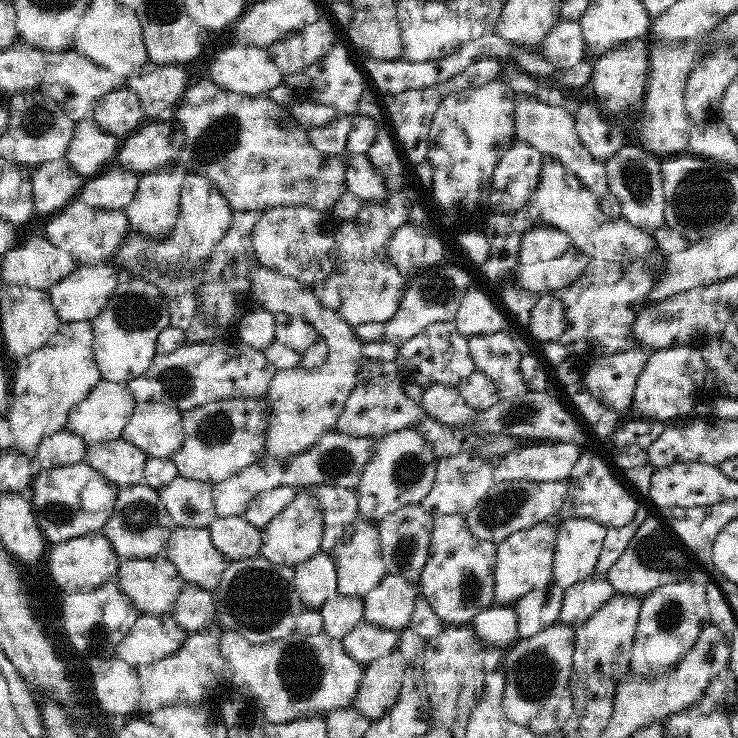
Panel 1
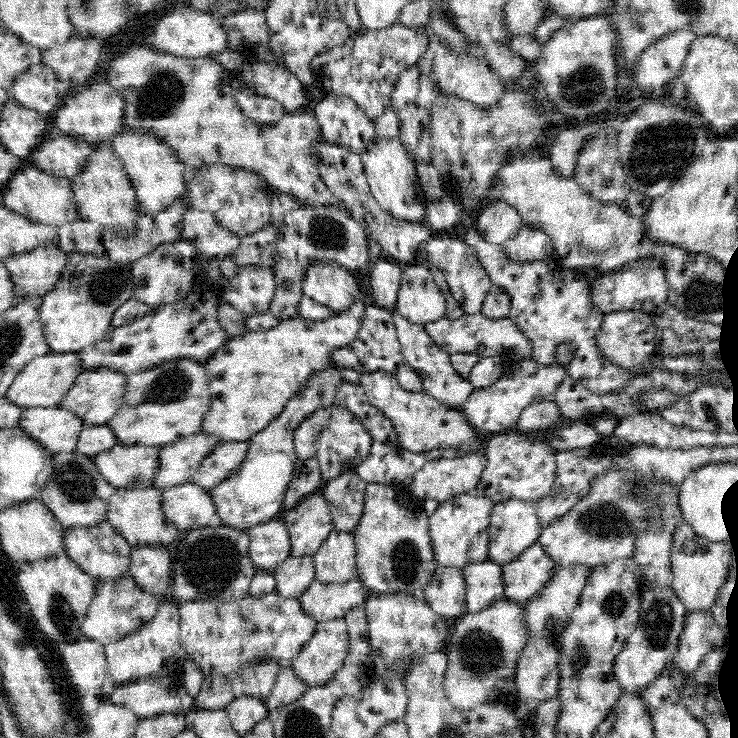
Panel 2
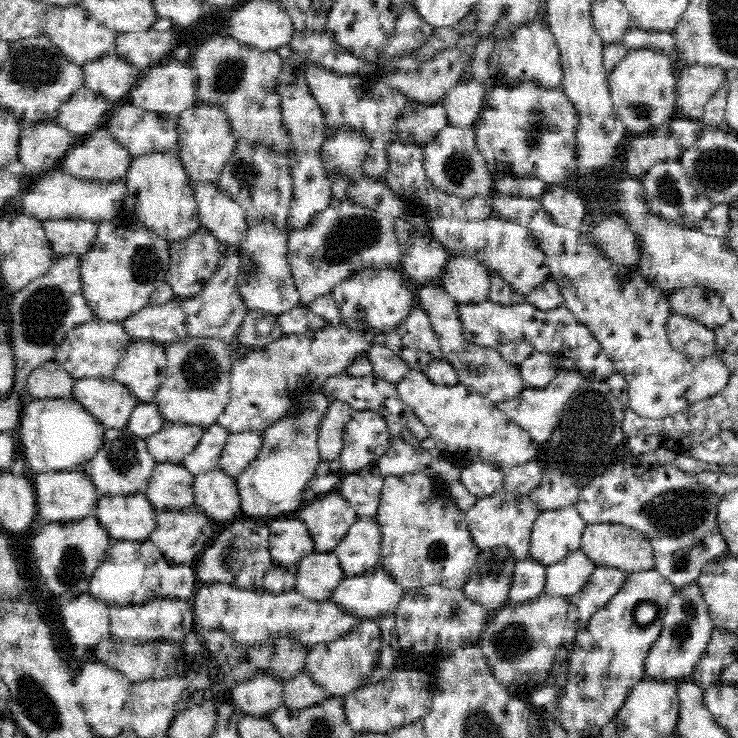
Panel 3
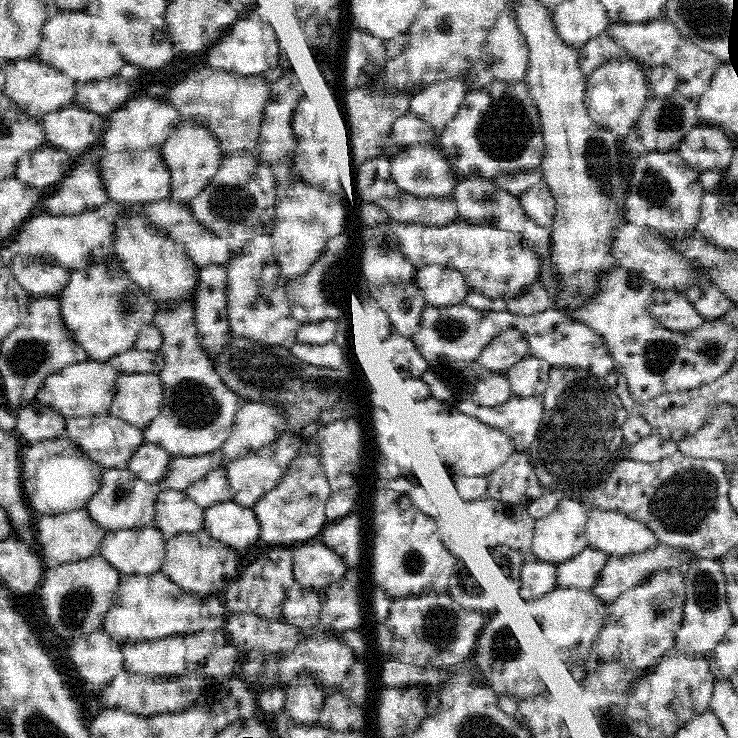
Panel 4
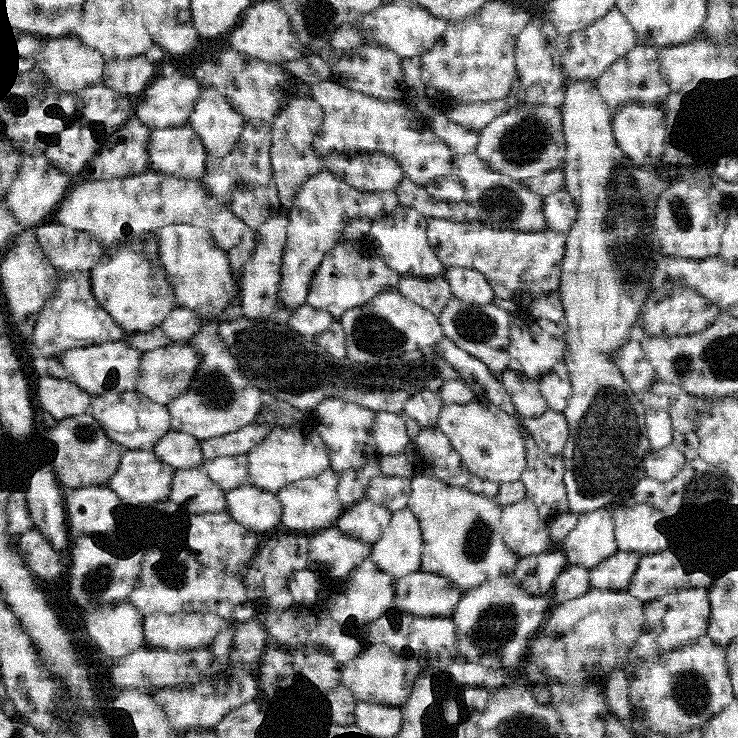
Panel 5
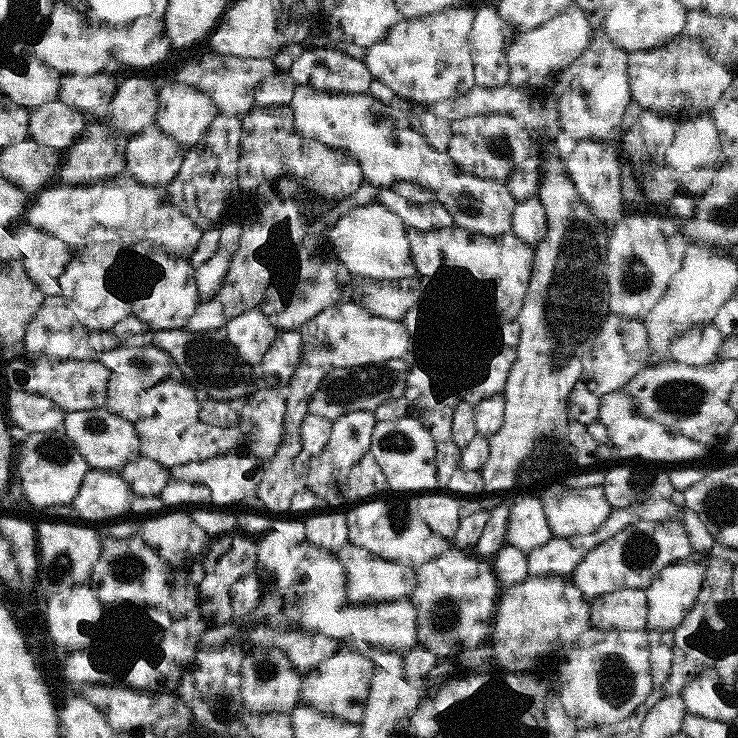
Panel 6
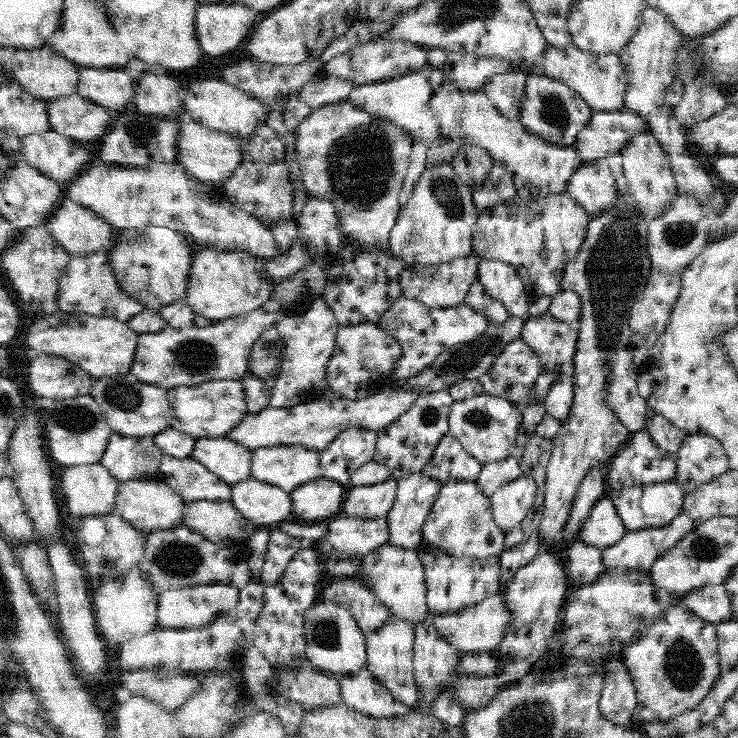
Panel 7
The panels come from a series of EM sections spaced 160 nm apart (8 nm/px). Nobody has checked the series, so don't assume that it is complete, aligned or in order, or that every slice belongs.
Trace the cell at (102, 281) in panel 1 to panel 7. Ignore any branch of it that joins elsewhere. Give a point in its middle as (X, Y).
(80, 230)

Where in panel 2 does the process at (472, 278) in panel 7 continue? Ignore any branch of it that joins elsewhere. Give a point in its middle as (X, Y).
(434, 367)

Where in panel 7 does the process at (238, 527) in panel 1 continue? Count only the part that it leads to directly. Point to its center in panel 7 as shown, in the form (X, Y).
(260, 503)

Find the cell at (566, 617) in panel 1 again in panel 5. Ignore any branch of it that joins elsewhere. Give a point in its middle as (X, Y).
(616, 573)

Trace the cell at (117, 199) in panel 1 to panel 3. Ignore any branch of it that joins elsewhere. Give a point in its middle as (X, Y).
(142, 131)

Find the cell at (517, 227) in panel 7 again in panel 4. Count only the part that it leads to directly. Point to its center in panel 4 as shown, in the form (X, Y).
(499, 263)

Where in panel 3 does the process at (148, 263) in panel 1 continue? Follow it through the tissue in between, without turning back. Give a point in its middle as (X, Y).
(206, 142)

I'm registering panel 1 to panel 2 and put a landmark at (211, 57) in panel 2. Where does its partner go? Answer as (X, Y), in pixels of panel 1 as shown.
(274, 86)

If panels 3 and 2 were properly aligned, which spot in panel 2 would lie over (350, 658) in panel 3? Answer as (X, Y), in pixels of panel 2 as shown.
(328, 652)

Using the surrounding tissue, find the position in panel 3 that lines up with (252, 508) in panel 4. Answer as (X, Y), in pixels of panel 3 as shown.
(241, 473)

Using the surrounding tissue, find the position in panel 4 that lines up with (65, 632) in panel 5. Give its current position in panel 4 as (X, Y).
(44, 648)

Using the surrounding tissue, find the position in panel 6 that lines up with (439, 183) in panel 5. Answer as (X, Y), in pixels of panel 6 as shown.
(406, 189)

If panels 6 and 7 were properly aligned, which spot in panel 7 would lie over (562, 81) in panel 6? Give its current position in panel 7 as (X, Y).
(615, 60)

